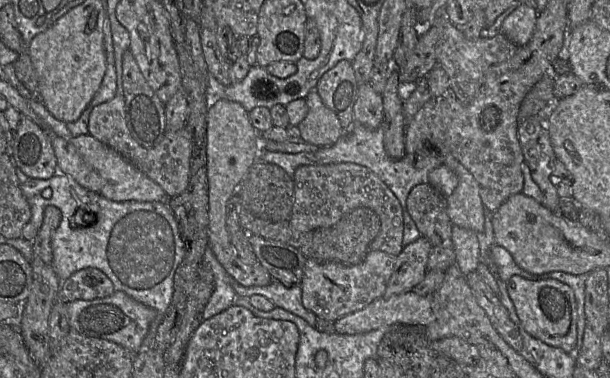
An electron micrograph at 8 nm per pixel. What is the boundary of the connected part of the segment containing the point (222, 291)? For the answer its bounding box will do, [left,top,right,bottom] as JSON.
[201,248,238,319]

